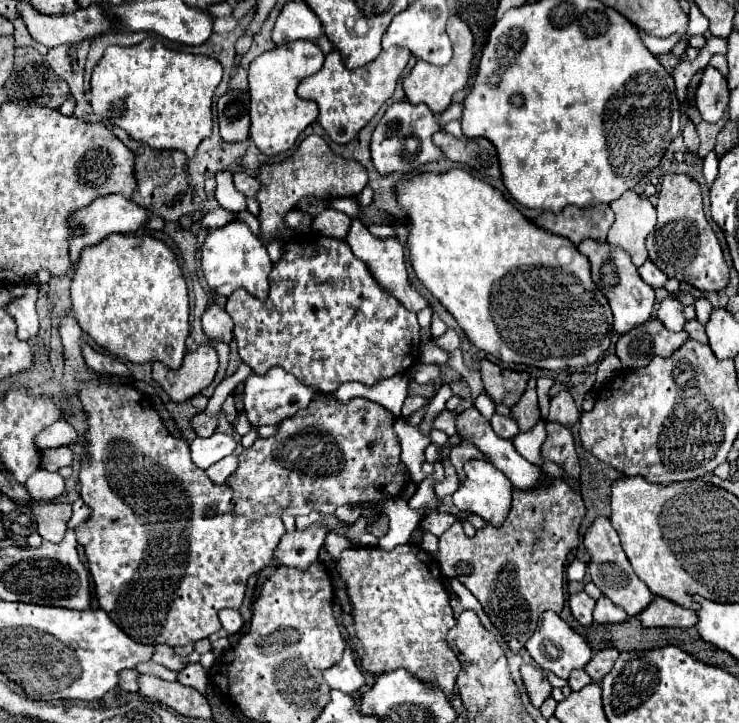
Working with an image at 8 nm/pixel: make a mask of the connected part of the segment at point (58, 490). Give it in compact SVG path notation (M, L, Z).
M36 471L32 473L25 483L33 502L50 501L62 495L64 491L64 479L60 473L50 473L50 471Z

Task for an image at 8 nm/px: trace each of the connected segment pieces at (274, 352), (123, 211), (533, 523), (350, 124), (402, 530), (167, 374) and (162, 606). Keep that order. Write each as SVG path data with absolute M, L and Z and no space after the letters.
M306 231L306 233L296 233L292 235L286 243L284 243L284 253L280 257L278 263L274 263L274 269L270 271L268 275L268 281L270 281L270 291L268 291L268 299L266 303L262 305L260 299L252 297L246 289L236 289L236 293L232 293L226 301L226 311L230 313L230 317L234 319L234 339L238 343L238 353L240 353L240 359L252 367L252 371L256 375L266 375L268 369L272 367L282 367L286 369L288 373L292 373L300 383L304 383L306 387L310 387L314 393L332 393L338 389L338 385L346 383L346 381L358 381L358 383L364 383L364 385L376 385L380 379L388 379L388 377L394 377L402 371L408 371L412 365L418 363L418 345L420 345L420 325L418 325L418 319L416 319L416 313L408 311L396 297L392 297L392 293L388 293L386 289L382 289L378 285L378 281L372 277L368 265L364 261L360 261L358 257L354 257L352 249L348 247L346 241L340 241L340 239L332 239L332 237L324 237L316 231Z
M104 195L104 197L98 197L96 201L92 201L90 205L86 205L84 209L78 209L76 213L70 213L68 217L68 225L72 227L82 227L84 231L80 235L72 233L68 237L68 245L70 245L70 261L72 261L72 271L74 271L74 265L78 261L78 255L84 247L88 245L96 245L100 243L102 239L106 239L110 233L134 233L138 231L144 221L150 217L150 213L144 213L144 209L140 209L138 205L134 205L134 201L130 199L124 199L122 195Z
M548 477L548 489L536 489L536 493L520 493L514 489L512 495L512 509L508 515L508 521L496 529L494 525L486 525L480 529L474 537L466 537L462 531L462 523L456 521L438 543L438 563L442 569L442 575L448 579L456 579L464 583L472 595L482 603L486 615L496 625L496 629L502 633L506 643L514 653L518 653L526 641L532 637L538 625L538 617L552 609L554 613L560 613L566 602L564 589L566 557L572 549L578 547L578 531L580 523L586 515L584 503L580 493L572 491L564 481Z
M392 47L390 51L382 51L378 55L378 59L372 61L370 65L364 65L360 69L346 69L340 53L336 53L336 49L334 49L330 55L326 55L322 69L316 75L306 77L298 85L298 97L316 101L316 105L320 109L318 123L324 127L326 135L334 143L346 145L378 113L378 109L392 97L396 83L400 79L400 73L408 65L408 59L410 59L408 49Z
M398 497L384 501L382 513L389 519L388 533L378 541L378 549L392 551L394 547L408 543L412 531L420 525L420 519L426 509L411 509L407 501Z
M200 345L196 351L186 353L182 367L176 371L156 361L152 365L152 377L170 395L172 401L184 403L212 383L216 369L218 369L216 349L210 345Z
M98 379L98 381L90 381L90 383L80 383L78 399L82 403L82 409L84 409L86 421L88 421L86 423L86 433L84 433L84 439L82 439L84 455L82 455L82 465L80 465L82 501L92 509L92 513L80 527L76 527L76 541L84 547L84 555L86 555L86 561L88 561L88 571L94 579L94 593L96 593L100 609L104 609L108 613L108 617L128 637L132 637L140 643L148 643L148 645L166 643L170 647L176 647L176 645L186 645L186 643L194 643L194 641L210 637L212 633L222 629L220 619L218 619L218 611L224 609L224 607L240 609L248 577L262 571L264 565L274 557L274 549L280 543L280 537L286 533L280 517L278 515L266 515L266 517L256 519L256 521L236 517L234 515L232 489L228 485L212 483L210 477L206 475L206 471L196 469L196 465L192 465L192 459L190 459L190 453L188 453L188 443L184 439L176 439L176 437L170 435L170 431L166 429L162 417L154 411L152 403L150 403L150 397L140 393L130 383L112 381L112 379L106 379L106 381Z

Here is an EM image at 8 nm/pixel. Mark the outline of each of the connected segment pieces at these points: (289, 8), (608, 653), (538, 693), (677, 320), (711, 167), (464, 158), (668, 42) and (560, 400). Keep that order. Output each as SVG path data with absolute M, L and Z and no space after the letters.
M288 3L272 29L272 41L276 45L284 45L290 41L306 39L316 41L322 35L322 23L316 13L304 3Z
M604 649L604 651L598 651L584 669L592 677L594 683L600 683L602 677L610 673L610 669L612 669L616 659L618 659L618 651L616 649Z
M522 665L522 679L524 679L524 685L528 689L528 695L532 699L532 705L534 707L540 707L552 693L552 685L548 683L546 675L538 669L538 667L532 667L532 665Z
M666 297L660 301L658 307L658 319L664 323L668 331L682 331L688 321L696 317L692 305L682 305L678 299Z
M714 150L711 151L704 159L703 174L709 189L711 188L712 183L718 174L718 163L719 159L716 157Z
M438 131L432 137L432 143L442 149L442 153L460 165L472 167L478 173L500 179L500 165L498 165L498 155L494 145L488 139L456 139L448 135L446 131Z
M638 27L637 29L642 42L655 57L660 54L669 53L679 41L679 36L677 34L668 38L659 38L644 33L644 31Z
M568 391L558 393L552 401L550 401L550 421L564 421L564 425L572 425L578 421L578 411L574 405L574 399Z

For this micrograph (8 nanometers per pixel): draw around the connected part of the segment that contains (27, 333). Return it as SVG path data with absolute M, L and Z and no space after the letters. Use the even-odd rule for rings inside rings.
M28 285L28 293L20 299L12 299L6 305L8 315L16 321L18 327L18 337L22 341L32 339L38 333L38 313L36 313L36 297L38 297L38 289L32 289L32 285Z

